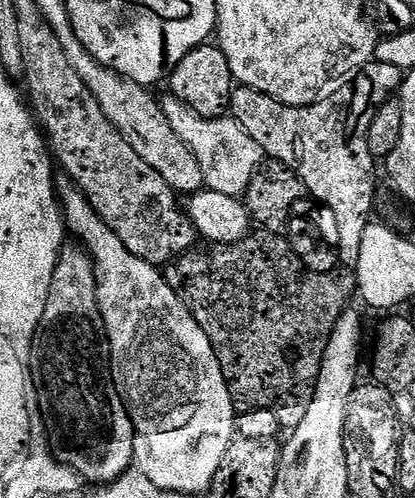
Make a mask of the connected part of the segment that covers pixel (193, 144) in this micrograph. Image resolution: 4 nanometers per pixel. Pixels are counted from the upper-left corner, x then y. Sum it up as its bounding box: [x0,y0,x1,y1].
[167,107,266,198]

